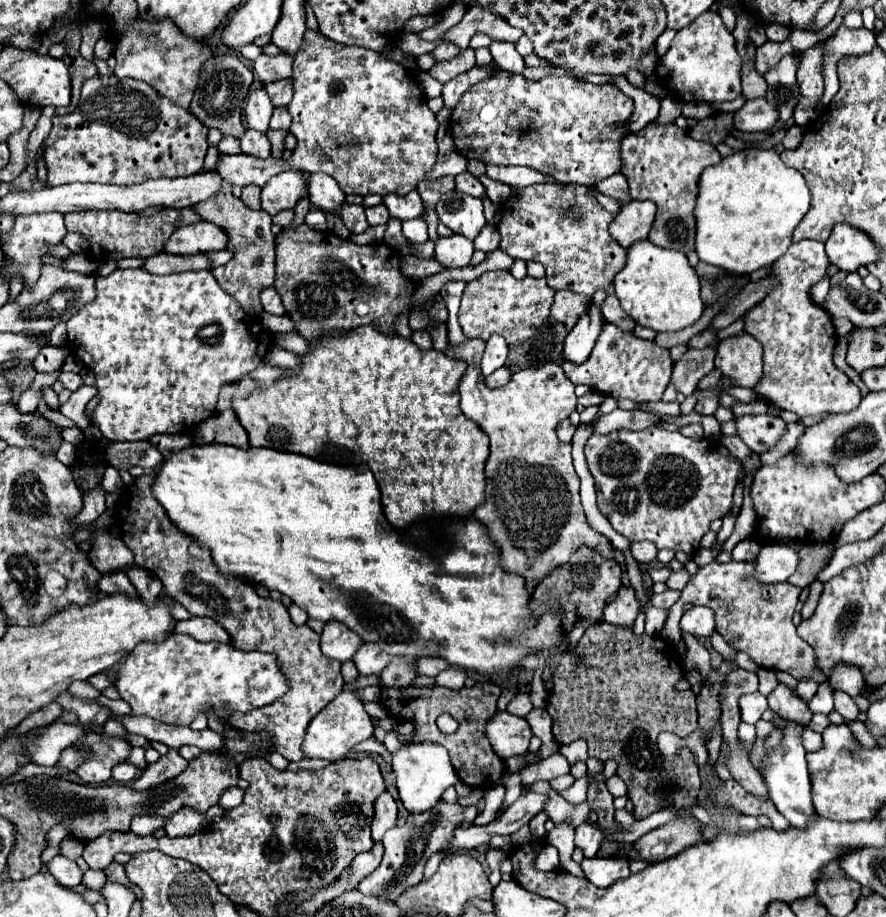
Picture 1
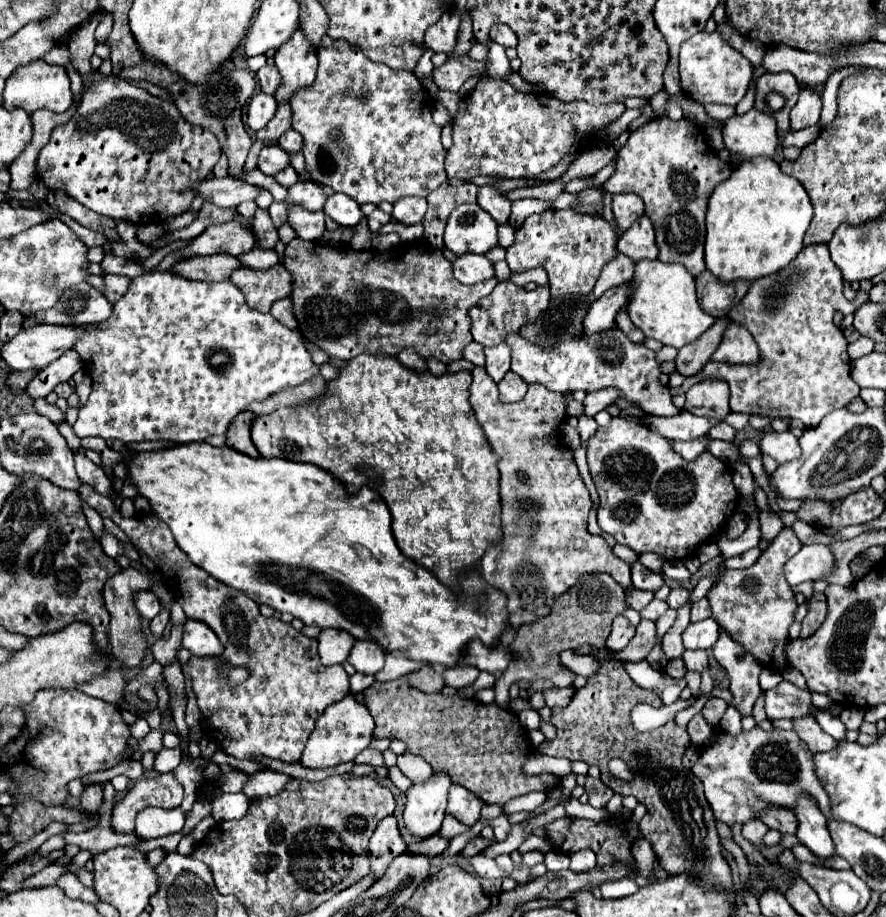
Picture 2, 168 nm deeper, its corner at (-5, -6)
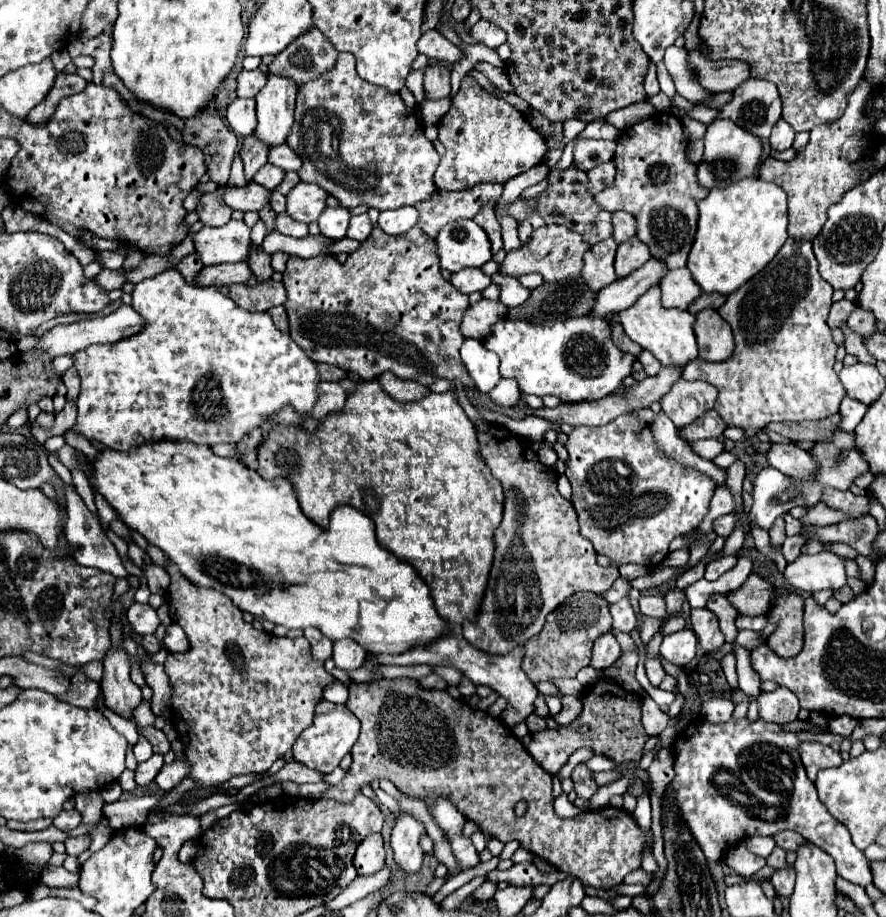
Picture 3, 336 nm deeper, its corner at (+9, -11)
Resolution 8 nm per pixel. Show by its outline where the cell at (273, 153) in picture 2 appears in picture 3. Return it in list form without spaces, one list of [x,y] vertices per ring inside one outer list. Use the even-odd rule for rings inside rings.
[[[266,162],[266,164],[256,172],[254,182],[256,182],[256,184],[262,184],[266,190],[274,190],[274,188],[282,182],[284,174],[286,174],[284,170],[278,170],[278,168],[272,166],[270,162]]]

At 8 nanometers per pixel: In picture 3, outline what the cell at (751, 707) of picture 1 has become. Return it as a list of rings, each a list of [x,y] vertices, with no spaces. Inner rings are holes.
[[[778,686],[774,692],[762,692],[758,698],[758,712],[764,722],[784,724],[798,718],[800,704],[796,694],[792,694],[788,688]]]

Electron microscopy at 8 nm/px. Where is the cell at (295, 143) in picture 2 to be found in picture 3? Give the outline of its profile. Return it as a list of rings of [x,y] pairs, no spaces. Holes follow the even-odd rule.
[[[280,144],[280,146],[270,148],[270,152],[268,152],[268,162],[272,162],[272,164],[278,166],[278,168],[294,170],[294,172],[302,166],[298,154],[294,154],[294,150],[290,150],[288,144]]]

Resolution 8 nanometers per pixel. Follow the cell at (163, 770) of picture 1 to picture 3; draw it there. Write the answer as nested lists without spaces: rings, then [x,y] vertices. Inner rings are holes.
[[[86,834],[86,836],[78,836],[78,838],[68,838],[64,844],[66,844],[66,852],[72,854],[72,856],[78,856],[80,852],[84,852],[88,848],[88,844],[92,842],[92,836]]]

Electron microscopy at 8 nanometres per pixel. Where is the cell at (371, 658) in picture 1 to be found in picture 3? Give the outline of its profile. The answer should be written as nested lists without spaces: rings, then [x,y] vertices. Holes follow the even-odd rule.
[[[338,640],[338,642],[334,642],[332,658],[336,662],[336,668],[340,668],[344,672],[352,672],[366,662],[366,650],[362,646],[358,646],[356,642]]]

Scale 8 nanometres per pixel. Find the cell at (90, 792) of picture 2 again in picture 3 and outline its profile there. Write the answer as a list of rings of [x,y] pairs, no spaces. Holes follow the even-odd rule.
[[[62,810],[56,818],[54,818],[54,826],[58,830],[72,830],[82,822],[82,814],[78,810]]]

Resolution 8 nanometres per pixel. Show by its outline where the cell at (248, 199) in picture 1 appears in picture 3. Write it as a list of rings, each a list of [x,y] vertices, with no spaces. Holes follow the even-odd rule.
[[[252,244],[250,248],[250,254],[248,254],[248,266],[250,270],[254,272],[256,280],[262,282],[262,280],[268,280],[272,276],[272,266],[270,266],[270,256],[260,250],[256,244]]]

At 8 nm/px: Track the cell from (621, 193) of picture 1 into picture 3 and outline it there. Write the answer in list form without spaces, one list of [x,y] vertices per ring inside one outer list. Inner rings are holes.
[[[614,212],[612,214],[612,226],[614,226],[614,240],[618,244],[630,240],[636,234],[636,222],[632,214],[626,212]]]

